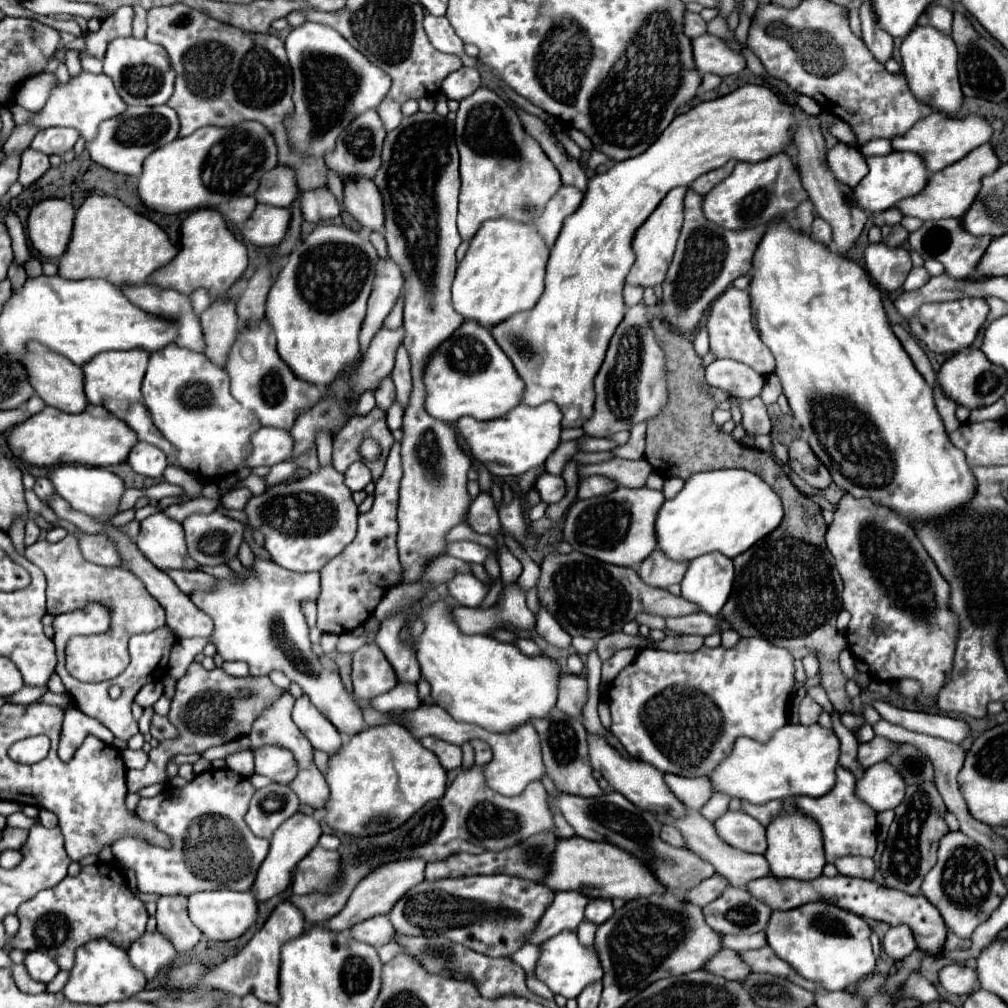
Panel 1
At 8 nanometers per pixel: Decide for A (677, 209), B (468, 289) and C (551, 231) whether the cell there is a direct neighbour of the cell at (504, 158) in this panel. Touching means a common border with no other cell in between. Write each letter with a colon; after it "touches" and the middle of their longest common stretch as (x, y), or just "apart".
A: apart
B: touches (500, 217)
C: touches (547, 202)

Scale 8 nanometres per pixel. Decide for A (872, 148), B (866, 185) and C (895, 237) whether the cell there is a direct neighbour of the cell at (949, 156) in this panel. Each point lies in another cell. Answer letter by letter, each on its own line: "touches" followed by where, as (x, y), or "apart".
A: touches (890, 144)
B: touches (917, 155)
C: apart

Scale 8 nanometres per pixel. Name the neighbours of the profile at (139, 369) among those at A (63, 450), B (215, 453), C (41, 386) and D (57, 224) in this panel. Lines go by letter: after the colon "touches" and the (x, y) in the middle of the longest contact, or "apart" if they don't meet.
A: touches (116, 417)
B: touches (151, 414)
C: touches (84, 386)
D: apart

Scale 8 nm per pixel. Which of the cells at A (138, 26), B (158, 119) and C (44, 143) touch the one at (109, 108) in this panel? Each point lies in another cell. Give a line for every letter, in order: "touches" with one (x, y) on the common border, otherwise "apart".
A: apart
B: touches (106, 120)
C: touches (63, 126)

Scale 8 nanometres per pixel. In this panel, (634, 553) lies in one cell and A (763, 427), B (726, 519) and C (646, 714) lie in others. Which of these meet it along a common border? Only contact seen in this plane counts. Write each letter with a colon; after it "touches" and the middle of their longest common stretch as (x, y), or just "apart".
A: apart
B: touches (654, 524)
C: apart

